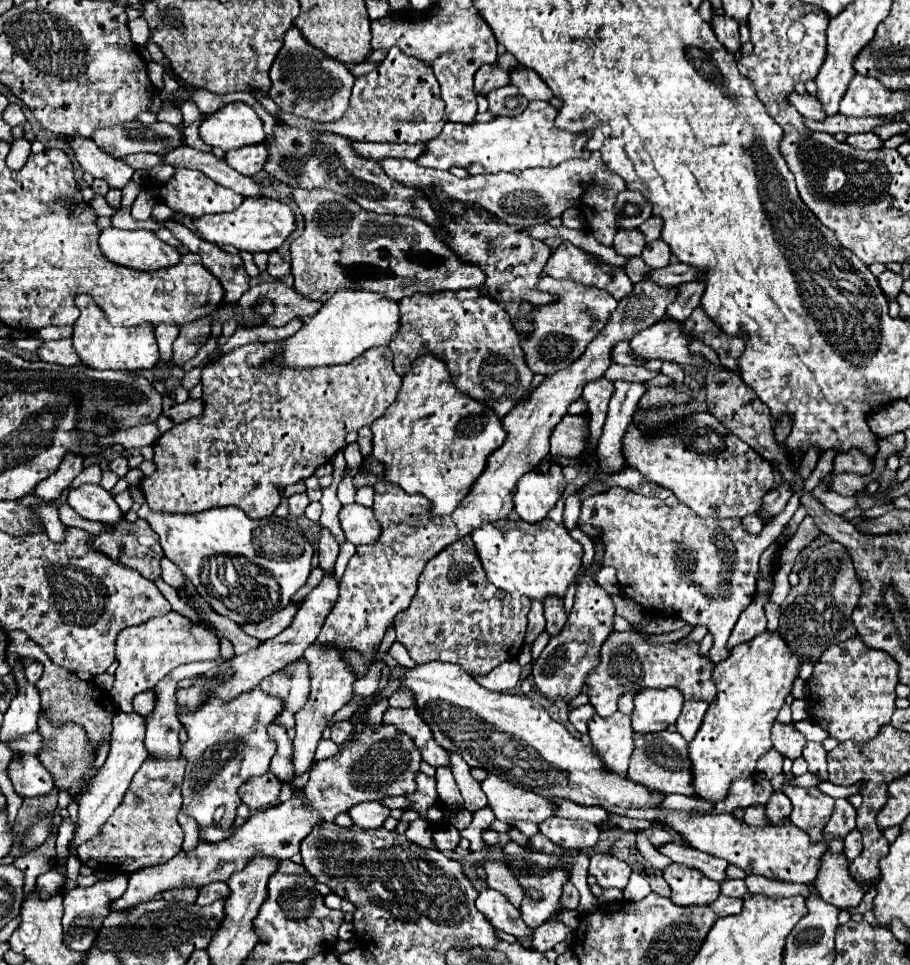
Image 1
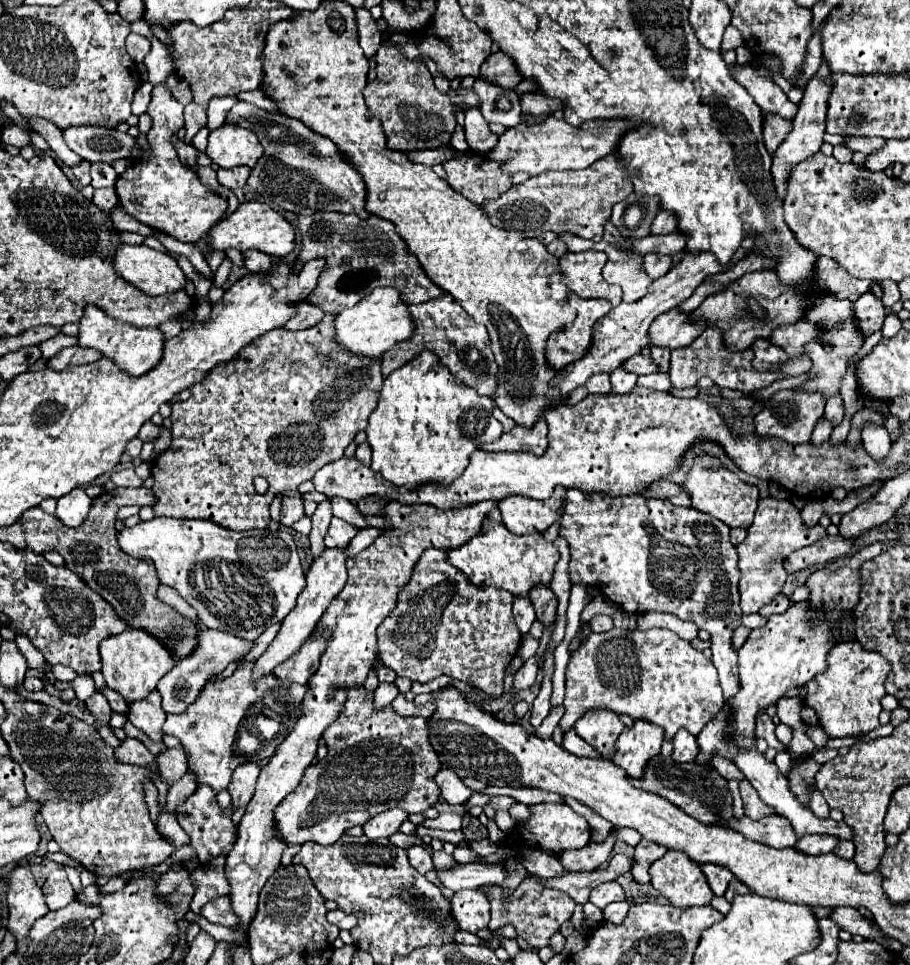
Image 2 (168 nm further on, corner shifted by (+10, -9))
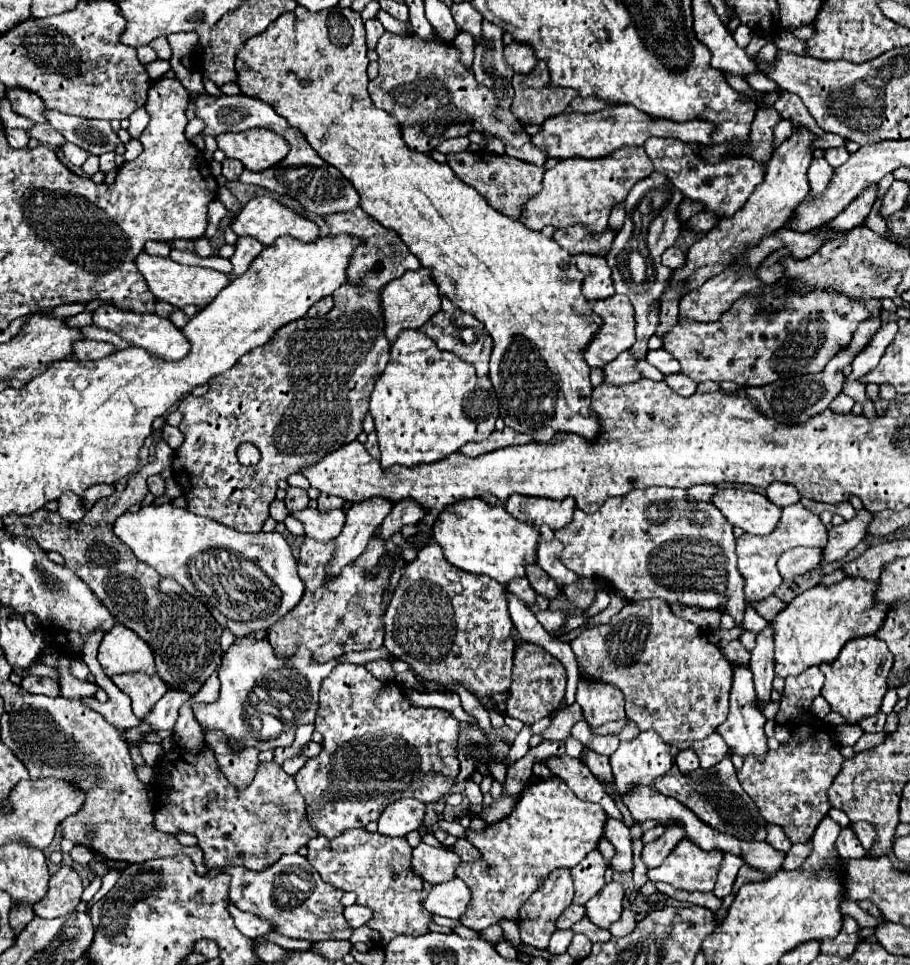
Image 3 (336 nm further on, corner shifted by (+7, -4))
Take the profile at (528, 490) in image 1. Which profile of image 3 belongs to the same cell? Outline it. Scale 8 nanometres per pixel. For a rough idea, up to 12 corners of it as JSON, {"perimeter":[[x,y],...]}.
{"perimeter":[[511,495],[505,509],[533,527],[565,527],[575,499]]}

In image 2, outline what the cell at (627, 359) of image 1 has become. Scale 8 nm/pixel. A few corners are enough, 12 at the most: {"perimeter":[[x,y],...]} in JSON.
{"perimeter":[[642,354],[624,362],[628,372],[652,374],[658,372],[654,360]]}

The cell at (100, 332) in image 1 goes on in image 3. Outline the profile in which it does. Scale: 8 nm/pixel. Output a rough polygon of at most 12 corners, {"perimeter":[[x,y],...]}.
{"perimeter":[[113,305],[93,311],[93,325],[177,361],[189,341],[169,319]]}

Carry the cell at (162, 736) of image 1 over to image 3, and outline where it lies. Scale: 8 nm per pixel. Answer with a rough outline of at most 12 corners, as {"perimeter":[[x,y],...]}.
{"perimeter":[[115,675],[145,719],[167,691],[159,675]]}

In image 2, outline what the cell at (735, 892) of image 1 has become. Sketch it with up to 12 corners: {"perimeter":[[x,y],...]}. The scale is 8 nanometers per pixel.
{"perimeter":[[732,878],[724,898],[732,902],[736,894],[750,892],[746,884]]}

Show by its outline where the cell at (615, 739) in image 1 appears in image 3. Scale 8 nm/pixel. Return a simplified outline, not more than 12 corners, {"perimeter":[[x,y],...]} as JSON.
{"perimeter":[[579,683],[577,703],[591,729],[625,719],[625,701],[607,683]]}

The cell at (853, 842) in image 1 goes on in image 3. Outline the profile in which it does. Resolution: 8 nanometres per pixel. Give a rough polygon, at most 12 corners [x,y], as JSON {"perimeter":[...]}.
{"perimeter":[[843,827],[835,849],[839,857],[865,857],[849,827]]}

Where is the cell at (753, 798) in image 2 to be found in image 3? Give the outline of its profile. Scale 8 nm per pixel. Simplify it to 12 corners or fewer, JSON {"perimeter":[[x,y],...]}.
{"perimeter":[[823,673],[785,679],[775,721],[793,737],[737,773],[761,817],[793,843],[829,813],[843,763],[809,715]]}

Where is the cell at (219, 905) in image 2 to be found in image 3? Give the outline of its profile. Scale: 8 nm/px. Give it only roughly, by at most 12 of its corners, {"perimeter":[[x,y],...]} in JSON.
{"perimeter":[[227,903],[227,911],[249,939],[271,931],[269,923]]}

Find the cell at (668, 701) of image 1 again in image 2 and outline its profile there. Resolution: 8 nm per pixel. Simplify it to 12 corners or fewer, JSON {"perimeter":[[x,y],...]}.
{"perimeter":[[636,720],[610,762],[642,778],[660,754],[662,728]]}

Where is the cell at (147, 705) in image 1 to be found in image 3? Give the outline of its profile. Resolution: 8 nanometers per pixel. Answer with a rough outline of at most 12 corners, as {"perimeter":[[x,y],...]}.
{"perimeter":[[59,655],[61,697],[93,697],[99,685],[71,677],[71,659]]}

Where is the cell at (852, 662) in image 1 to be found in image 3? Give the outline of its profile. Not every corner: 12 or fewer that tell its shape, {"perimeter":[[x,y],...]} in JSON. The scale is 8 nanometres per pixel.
{"perimeter":[[873,635],[821,665],[847,725],[879,713],[893,653]]}

